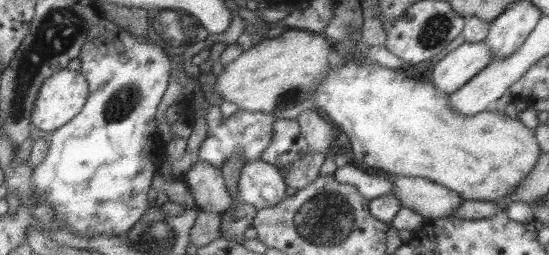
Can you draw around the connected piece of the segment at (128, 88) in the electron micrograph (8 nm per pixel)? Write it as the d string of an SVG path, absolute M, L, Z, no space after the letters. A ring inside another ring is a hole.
M101 16L98 19L98 23L94 23L88 29L86 41L81 45L77 57L80 60L79 72L87 82L88 96L78 114L66 121L66 124L60 126L60 128L55 128L52 134L47 135L48 151L46 151L46 157L40 161L40 164L32 167L32 185L30 185L30 190L38 198L46 200L46 204L50 204L54 220L60 222L72 234L86 236L86 239L92 239L92 236L100 236L100 234L120 236L125 234L127 230L130 230L130 227L145 214L148 204L146 194L148 194L148 190L151 188L152 176L154 176L156 170L159 170L159 166L164 160L163 155L165 154L166 143L160 139L160 135L156 132L154 114L156 114L156 106L158 106L161 96L168 86L168 76L170 76L170 70L172 70L172 62L170 62L168 53L154 41L147 40L147 38L133 38L125 28L120 28L114 22L103 19Z

